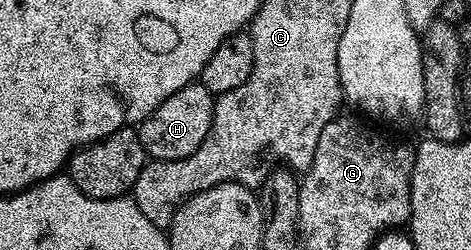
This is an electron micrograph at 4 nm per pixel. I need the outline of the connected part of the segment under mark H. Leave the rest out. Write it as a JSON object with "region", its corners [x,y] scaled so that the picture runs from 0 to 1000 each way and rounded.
{"region":[[[427,324],[401,328],[382,368],[357,384],[348,416],[340,416],[291,508],[297,560],[306,576],[312,620],[338,648],[397,632],[425,592],[425,576],[442,544],[446,500],[454,476],[456,380],[429,344]]]}

